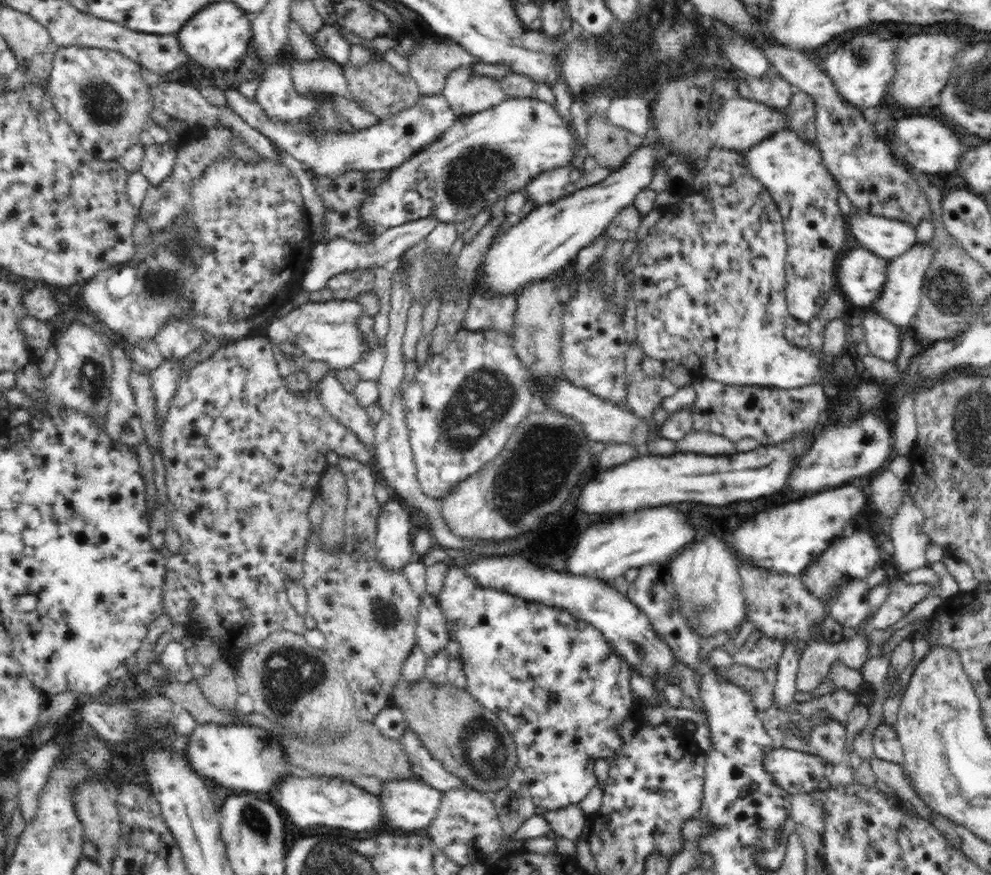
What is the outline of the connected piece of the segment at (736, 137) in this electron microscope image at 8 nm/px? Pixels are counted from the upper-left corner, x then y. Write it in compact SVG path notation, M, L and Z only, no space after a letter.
M730 98L722 104L718 114L712 118L712 127L718 132L716 147L726 150L745 152L755 144L762 142L780 130L788 130L788 115L786 109L776 109L762 102L752 101L750 98Z

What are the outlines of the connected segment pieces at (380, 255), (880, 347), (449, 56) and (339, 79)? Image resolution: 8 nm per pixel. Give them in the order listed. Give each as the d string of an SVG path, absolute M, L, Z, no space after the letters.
M434 217L420 218L400 224L400 226L392 226L386 230L381 230L376 236L369 241L363 243L352 242L346 238L336 237L335 239L314 243L312 250L309 252L309 260L304 266L304 276L301 278L301 287L308 292L316 292L326 287L326 282L342 272L352 272L356 268L374 268L382 267L387 262L394 260L412 248L414 244L424 240L438 224L438 219Z
M873 312L864 313L858 322L863 326L869 354L894 362L900 352L902 330Z
M434 38L418 42L407 58L409 75L418 85L420 94L426 96L442 95L446 76L474 63L482 62L458 44L436 42Z
M330 59L295 60L291 67L293 87L303 97L309 97L310 92L328 92L344 96L349 101L354 101L360 105L360 102L350 94L347 80L342 72L343 67L336 61Z

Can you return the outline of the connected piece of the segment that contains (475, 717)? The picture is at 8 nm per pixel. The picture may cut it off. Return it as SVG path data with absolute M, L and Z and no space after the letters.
M421 677L412 684L407 684L401 679L392 688L392 701L405 714L407 728L418 735L424 747L443 764L448 772L461 778L469 788L487 795L506 788L508 776L516 767L516 744L513 742L513 736L502 725L496 713L485 709L466 688L458 688L449 681L445 684L432 684L425 677Z

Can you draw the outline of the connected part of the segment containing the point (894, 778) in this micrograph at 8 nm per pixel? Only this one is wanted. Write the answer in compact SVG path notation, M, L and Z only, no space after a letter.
M875 755L868 759L875 778L883 780L888 786L896 788L896 797L902 802L910 802L914 806L914 812L919 817L930 822L933 821L932 809L918 796L918 793L911 786L911 781L900 765L882 760Z

